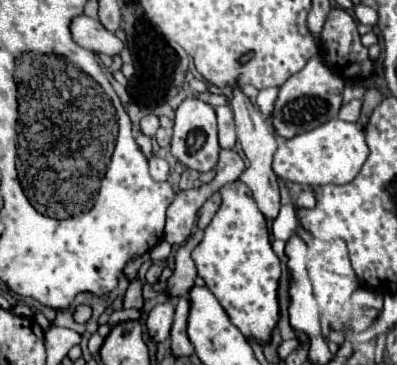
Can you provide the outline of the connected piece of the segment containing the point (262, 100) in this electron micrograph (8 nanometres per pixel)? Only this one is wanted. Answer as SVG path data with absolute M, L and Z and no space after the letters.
M263 88L257 96L257 104L265 116L265 120L269 122L269 110L273 108L273 100L277 98L277 88Z

